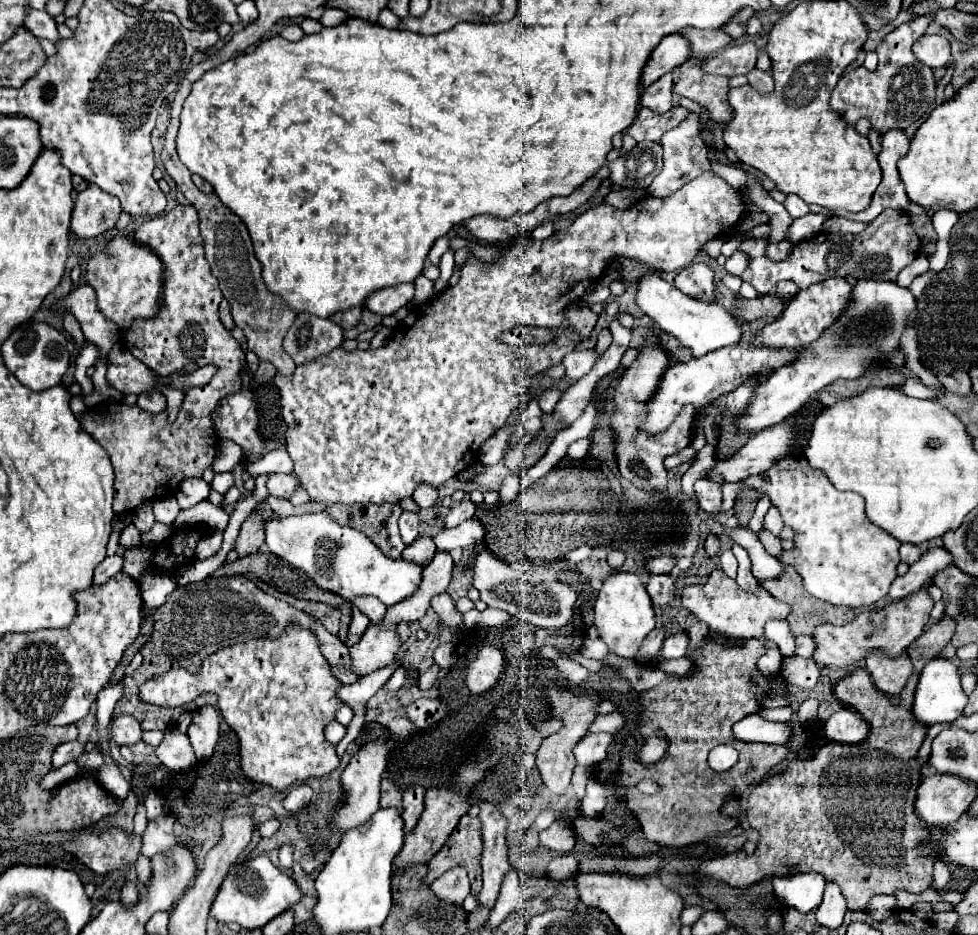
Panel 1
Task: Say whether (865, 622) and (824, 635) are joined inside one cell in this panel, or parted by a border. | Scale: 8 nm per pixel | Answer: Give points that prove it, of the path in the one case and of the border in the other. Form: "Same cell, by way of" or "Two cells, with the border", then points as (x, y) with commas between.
Same cell, by way of (832, 645)

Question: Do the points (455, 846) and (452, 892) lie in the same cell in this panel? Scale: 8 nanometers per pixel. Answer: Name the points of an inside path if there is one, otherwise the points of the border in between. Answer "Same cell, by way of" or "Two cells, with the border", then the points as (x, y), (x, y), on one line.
Two cells, with the border (430, 887), (447, 870), (463, 867), (464, 871), (467, 871), (467, 876), (470, 880), (470, 893)

